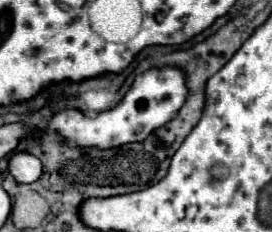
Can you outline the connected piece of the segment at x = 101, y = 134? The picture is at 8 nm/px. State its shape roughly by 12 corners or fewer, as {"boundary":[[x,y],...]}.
{"boundary":[[151,68],[95,118],[65,108],[49,130],[71,148],[144,141],[187,98],[181,68]]}

